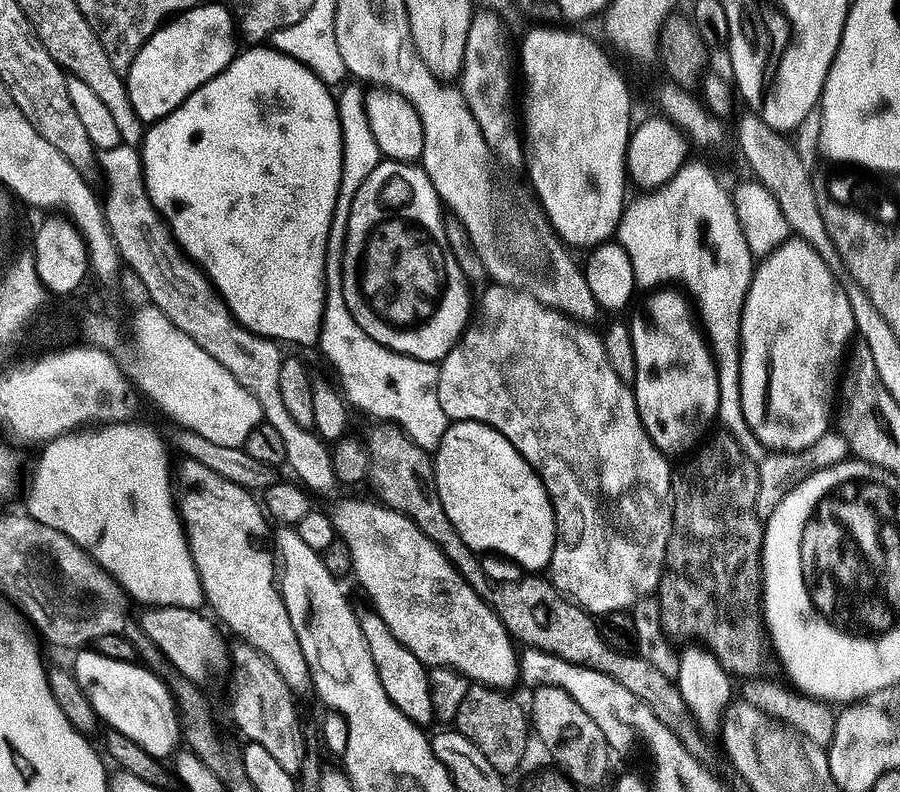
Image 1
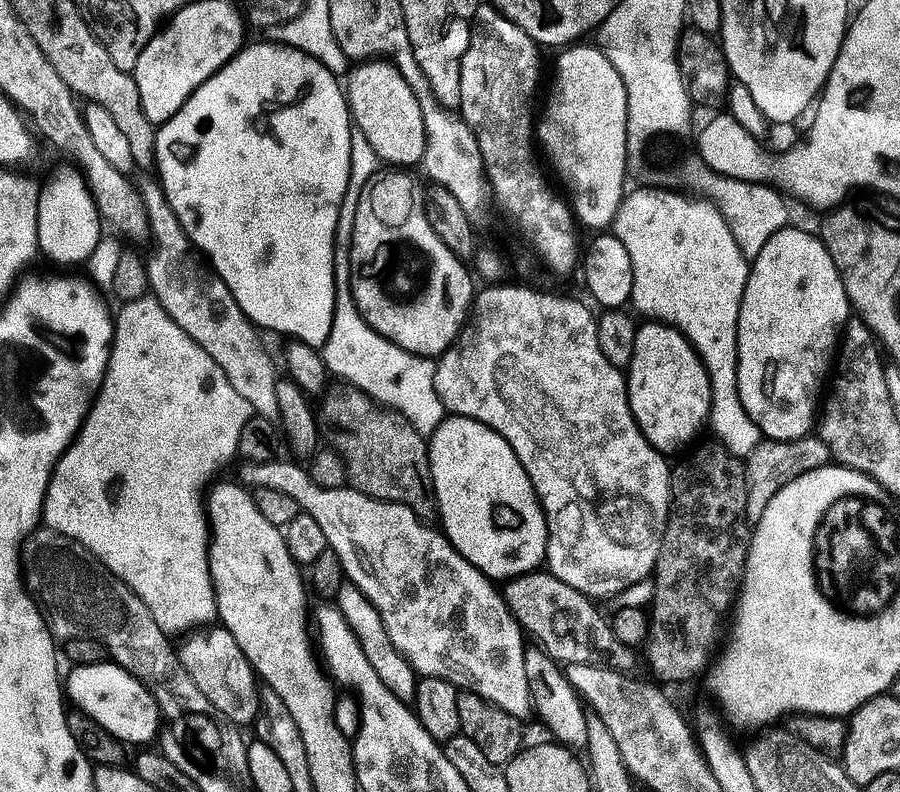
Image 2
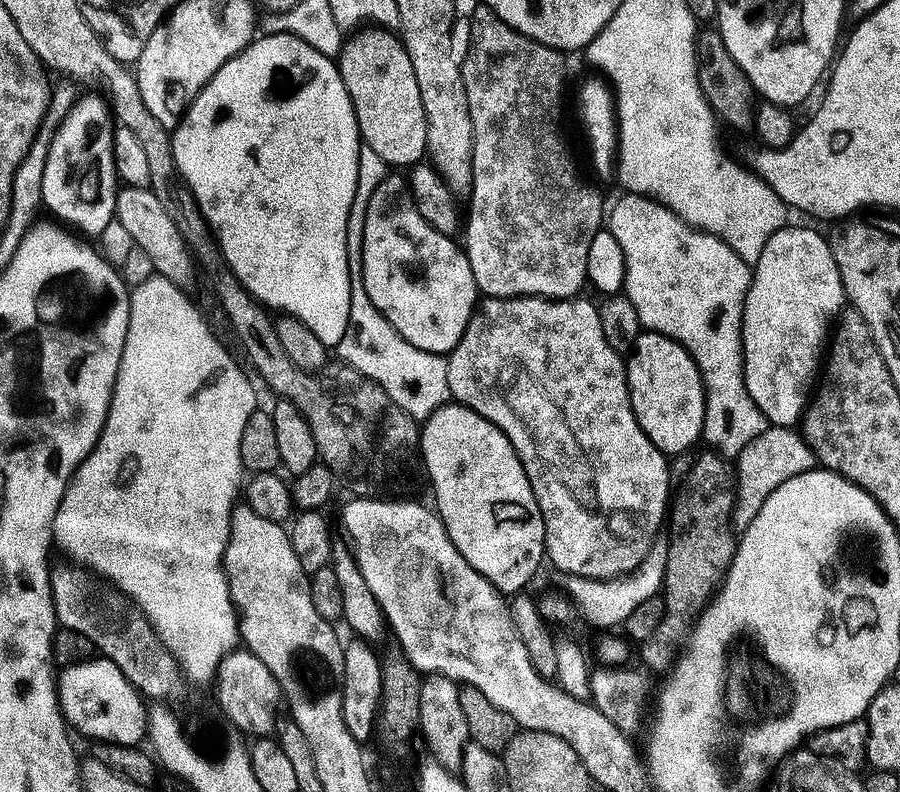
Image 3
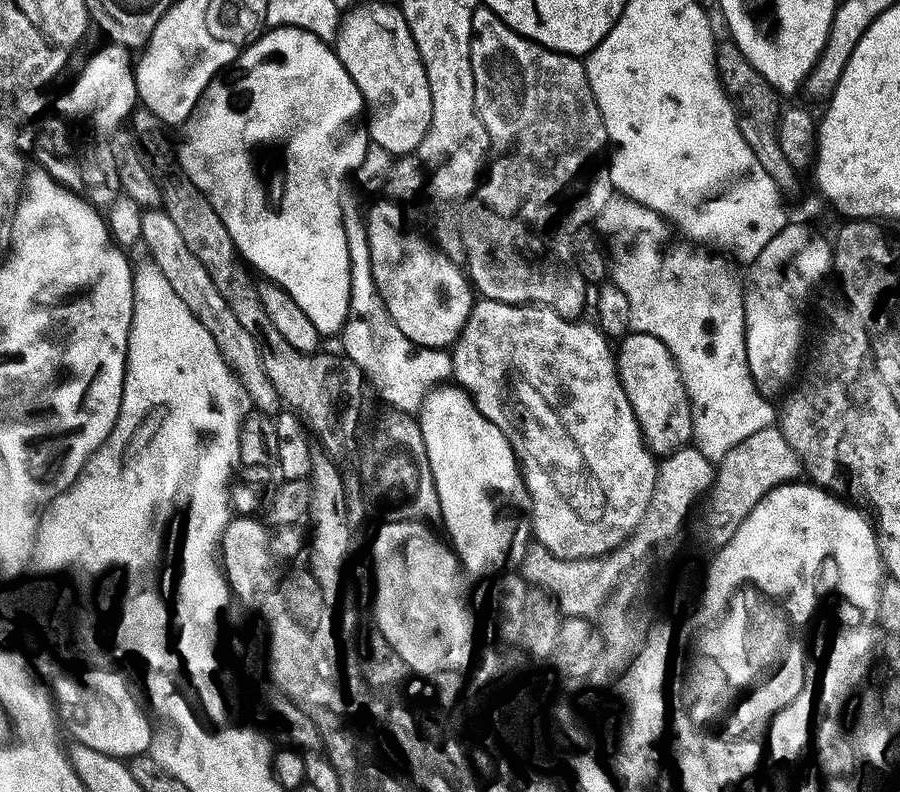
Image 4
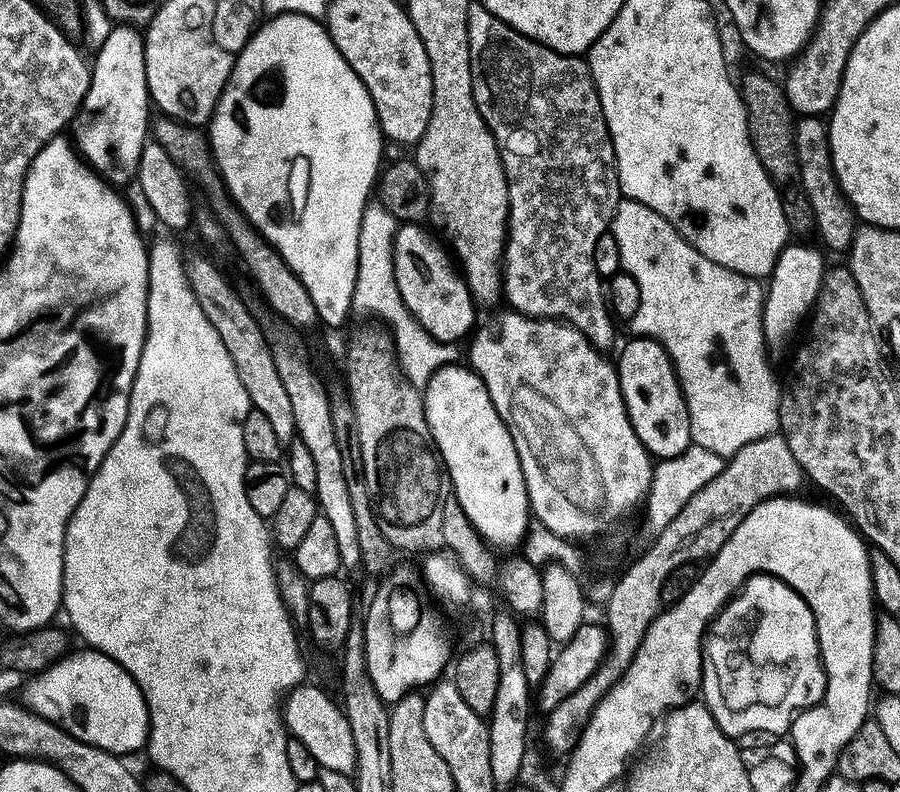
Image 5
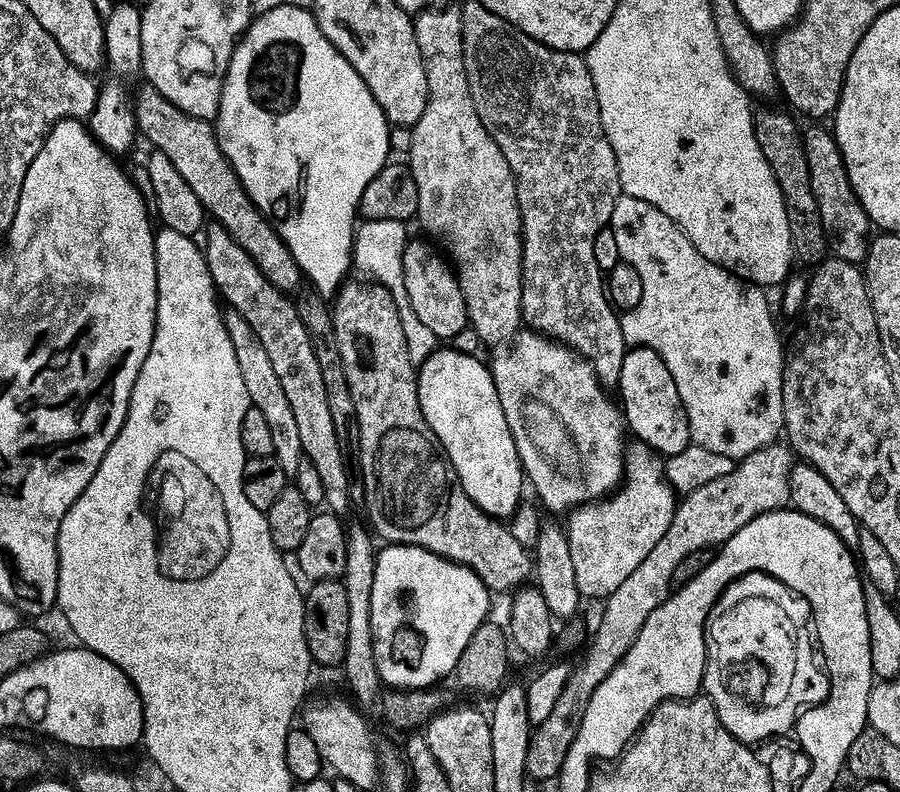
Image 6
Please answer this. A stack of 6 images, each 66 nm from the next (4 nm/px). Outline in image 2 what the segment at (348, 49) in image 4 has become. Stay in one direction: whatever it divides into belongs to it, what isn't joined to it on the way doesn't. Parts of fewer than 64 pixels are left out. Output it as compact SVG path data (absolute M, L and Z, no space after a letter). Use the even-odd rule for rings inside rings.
M383 58L357 63L347 73L346 95L355 131L366 136L380 161L400 170L415 169L423 161L428 135L422 106L395 64Z

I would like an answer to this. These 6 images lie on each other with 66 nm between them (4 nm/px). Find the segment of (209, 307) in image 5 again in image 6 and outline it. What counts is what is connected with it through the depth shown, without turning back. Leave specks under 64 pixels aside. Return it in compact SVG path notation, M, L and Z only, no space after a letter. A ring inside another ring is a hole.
M231 310L225 313L225 324L238 357L239 370L242 372L242 378L245 379L249 403L251 407L261 410L265 415L270 434L273 435L274 458L289 478L294 478L305 458L302 450L302 438L299 437L298 422L295 421L294 410L291 409L290 402L287 401L282 382L279 381L278 374L275 373L274 366L271 365L270 357L267 356L262 342L258 340L250 324L240 314Z

